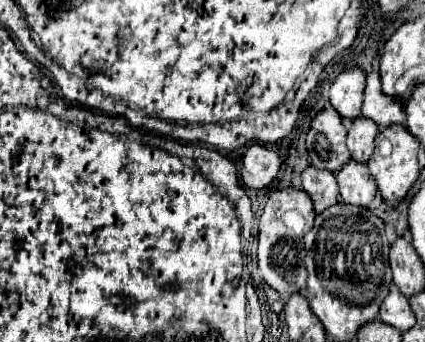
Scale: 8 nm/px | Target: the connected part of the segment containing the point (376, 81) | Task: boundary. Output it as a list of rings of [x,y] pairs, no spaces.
[[[375,57],[375,61],[373,61],[373,73],[367,75],[363,117],[375,121],[379,125],[379,129],[385,129],[389,125],[403,125],[405,123],[403,103],[399,99],[383,95],[381,79],[377,75],[377,61],[379,61],[379,57]]]

